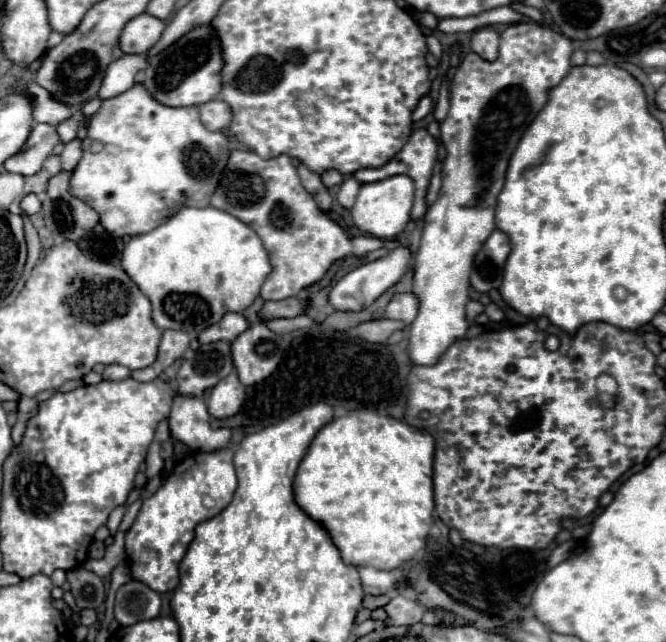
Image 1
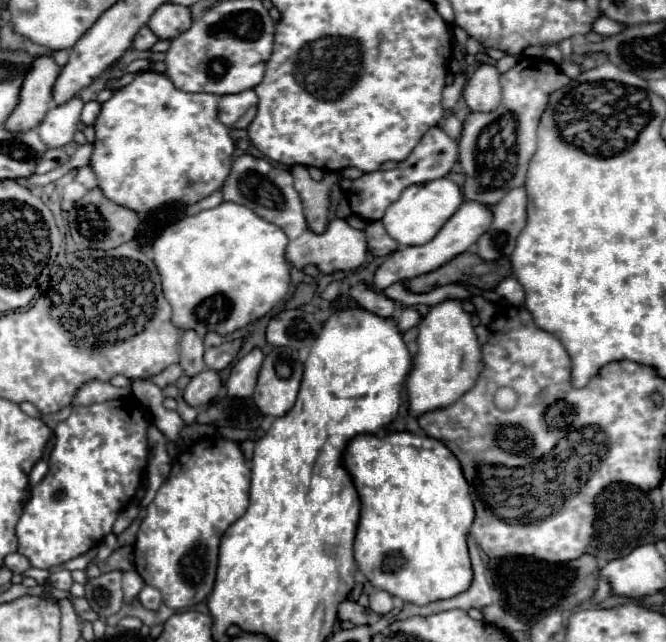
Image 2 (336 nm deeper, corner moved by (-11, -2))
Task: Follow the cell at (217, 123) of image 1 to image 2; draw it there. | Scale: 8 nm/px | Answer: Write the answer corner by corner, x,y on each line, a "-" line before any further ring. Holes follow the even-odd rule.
247,89
235,95
223,95
219,99
219,119
231,129
245,129
257,113
257,93

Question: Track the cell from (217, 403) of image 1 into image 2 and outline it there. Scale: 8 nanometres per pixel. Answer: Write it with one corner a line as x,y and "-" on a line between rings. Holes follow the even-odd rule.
255,347
251,353
247,353
235,363
227,379
227,391
231,397
251,397
253,395
263,357
265,357
263,351

